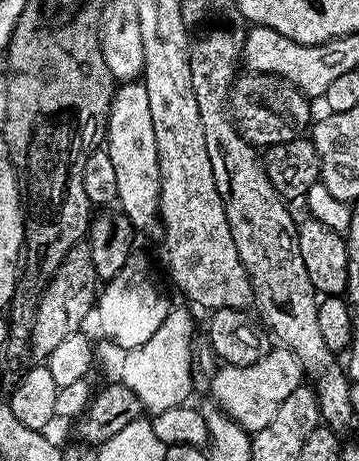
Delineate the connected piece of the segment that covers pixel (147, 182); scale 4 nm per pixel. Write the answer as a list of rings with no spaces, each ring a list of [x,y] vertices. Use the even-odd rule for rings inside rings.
[[[125,82],[115,92],[113,105],[110,106],[109,121],[106,123],[104,147],[116,174],[117,202],[121,212],[127,216],[137,232],[148,235],[159,234],[161,232],[158,214],[161,179],[158,150],[148,91],[143,82]]]

